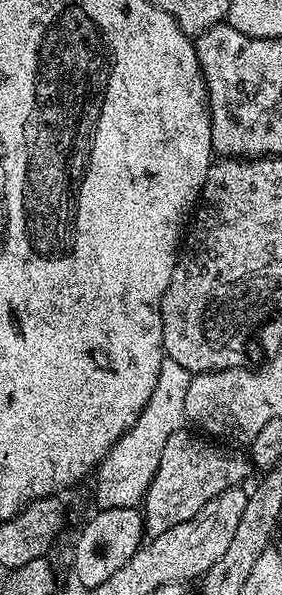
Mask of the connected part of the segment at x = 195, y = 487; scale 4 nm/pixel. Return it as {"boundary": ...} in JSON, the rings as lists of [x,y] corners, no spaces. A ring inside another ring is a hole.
{"boundary":[[[187,428],[178,430],[169,436],[165,448],[161,448],[161,464],[157,464],[157,476],[153,476],[153,484],[149,484],[141,503],[143,528],[148,535],[169,532],[173,524],[185,524],[185,520],[197,516],[197,512],[201,512],[209,500],[221,496],[221,492],[226,490],[242,487],[243,481],[253,474],[253,467],[244,455],[242,458],[239,454],[230,454],[222,450],[227,449],[222,445],[190,432],[195,433]]]}

